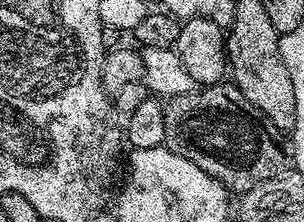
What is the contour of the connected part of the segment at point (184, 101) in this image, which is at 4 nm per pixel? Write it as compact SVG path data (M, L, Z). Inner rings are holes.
M235 85L192 88L187 94L172 94L166 100L167 107L161 119L166 145L171 145L177 153L184 154L182 157L186 161L197 164L197 168L216 178L232 195L249 192L249 188L261 184L261 180L269 180L269 176L277 176L277 172L284 169L283 146L275 139L276 133L269 129L267 120L253 104L249 104L249 100L245 100Z

